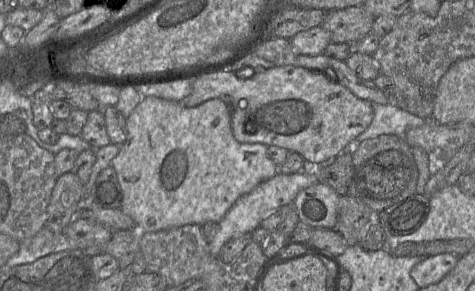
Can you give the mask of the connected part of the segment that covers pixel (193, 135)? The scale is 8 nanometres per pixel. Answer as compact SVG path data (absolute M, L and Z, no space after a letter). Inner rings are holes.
M155 96L143 97L132 113L126 118L127 138L120 145L118 155L112 160L119 185L122 190L120 210L130 216L140 232L156 232L189 224L204 225L206 223L220 222L234 203L243 195L251 192L265 180L270 179L279 172L279 166L267 154L267 145L263 143L240 143L233 135L231 128L231 115L228 105L219 98L209 99L197 106L186 107L180 102L170 101Z

